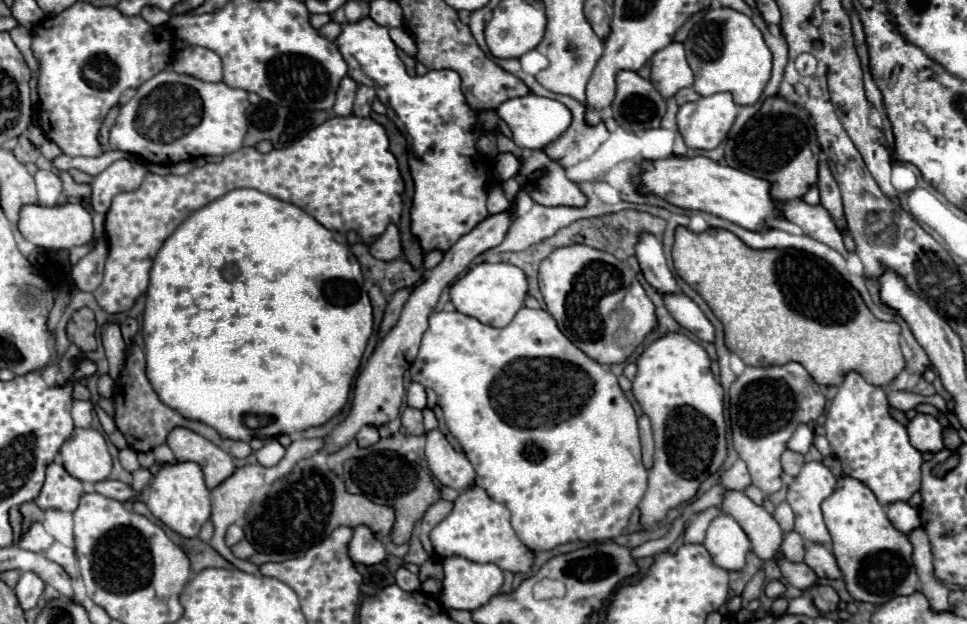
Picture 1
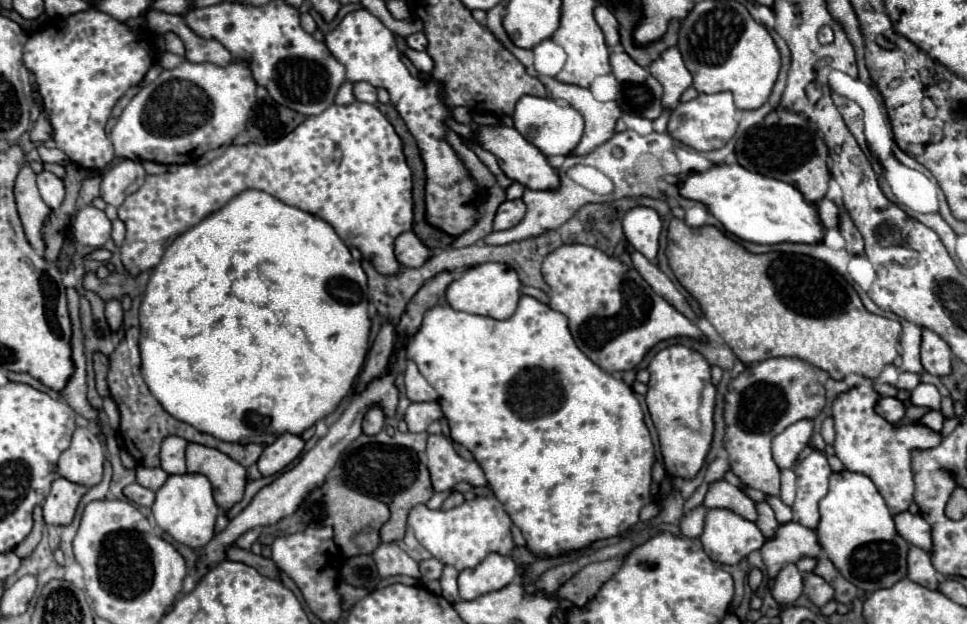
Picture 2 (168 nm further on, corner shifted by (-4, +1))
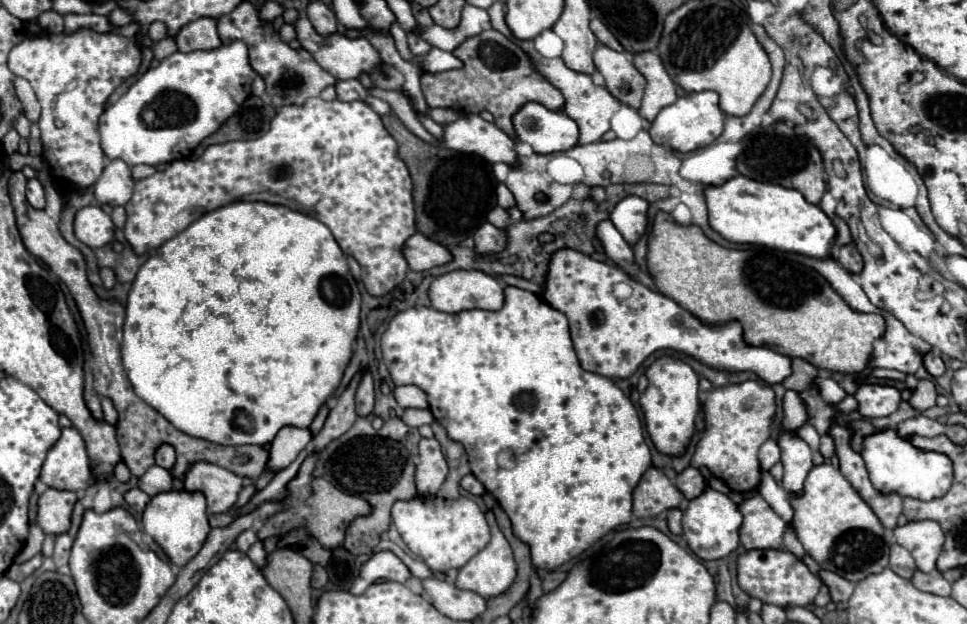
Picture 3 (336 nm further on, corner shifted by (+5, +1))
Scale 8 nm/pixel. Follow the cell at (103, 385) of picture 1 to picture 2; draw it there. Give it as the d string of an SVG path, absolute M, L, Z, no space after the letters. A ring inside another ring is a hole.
M94 355L94 371L96 371L96 389L102 397L108 397L108 387L106 387L106 367L108 367L108 357L104 355Z

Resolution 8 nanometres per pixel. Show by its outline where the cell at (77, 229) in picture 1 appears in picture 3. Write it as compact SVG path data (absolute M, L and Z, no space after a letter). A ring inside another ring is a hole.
M83 207L75 215L75 237L91 249L103 247L113 239L111 217L101 207Z

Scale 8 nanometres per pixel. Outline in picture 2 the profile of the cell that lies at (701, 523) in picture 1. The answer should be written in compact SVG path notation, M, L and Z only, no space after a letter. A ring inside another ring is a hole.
M696 507L692 509L690 513L686 513L680 521L680 531L684 537L690 537L690 539L696 539L700 537L702 533L702 527L704 527L704 515L706 515L706 507Z

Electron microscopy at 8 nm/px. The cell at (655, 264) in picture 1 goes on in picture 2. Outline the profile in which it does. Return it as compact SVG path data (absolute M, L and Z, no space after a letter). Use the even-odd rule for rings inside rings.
M632 207L626 211L622 227L628 243L638 249L646 259L656 263L658 237L662 231L660 215L650 207Z

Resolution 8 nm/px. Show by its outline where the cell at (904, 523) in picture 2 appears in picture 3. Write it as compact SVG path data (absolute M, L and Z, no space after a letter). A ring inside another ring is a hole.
M915 521L905 523L901 527L897 525L893 529L893 537L901 547L905 547L913 555L919 571L931 573L935 569L935 561L945 539L939 523Z

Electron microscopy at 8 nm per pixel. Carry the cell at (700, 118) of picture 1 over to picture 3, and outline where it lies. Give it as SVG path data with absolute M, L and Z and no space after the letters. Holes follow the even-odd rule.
M715 91L687 93L687 95L679 97L673 105L659 111L649 133L655 143L667 145L681 153L689 153L689 151L697 151L697 149L711 145L721 135L721 131L725 127L725 117L727 115L721 111L719 95Z

